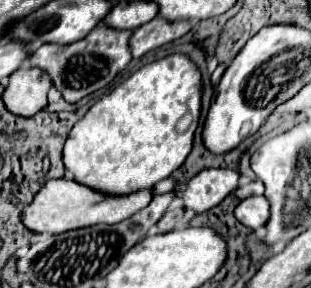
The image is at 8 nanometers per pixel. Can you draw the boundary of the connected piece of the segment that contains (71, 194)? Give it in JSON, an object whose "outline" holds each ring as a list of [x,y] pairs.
{"outline":[[[67,177],[51,179],[35,195],[33,203],[23,211],[23,223],[35,233],[65,233],[71,229],[91,227],[97,223],[113,225],[145,209],[151,203],[151,199],[153,199],[153,189],[133,191],[133,195],[101,195],[101,191],[93,191],[91,187],[81,187],[81,183],[77,183],[75,179]]]}

